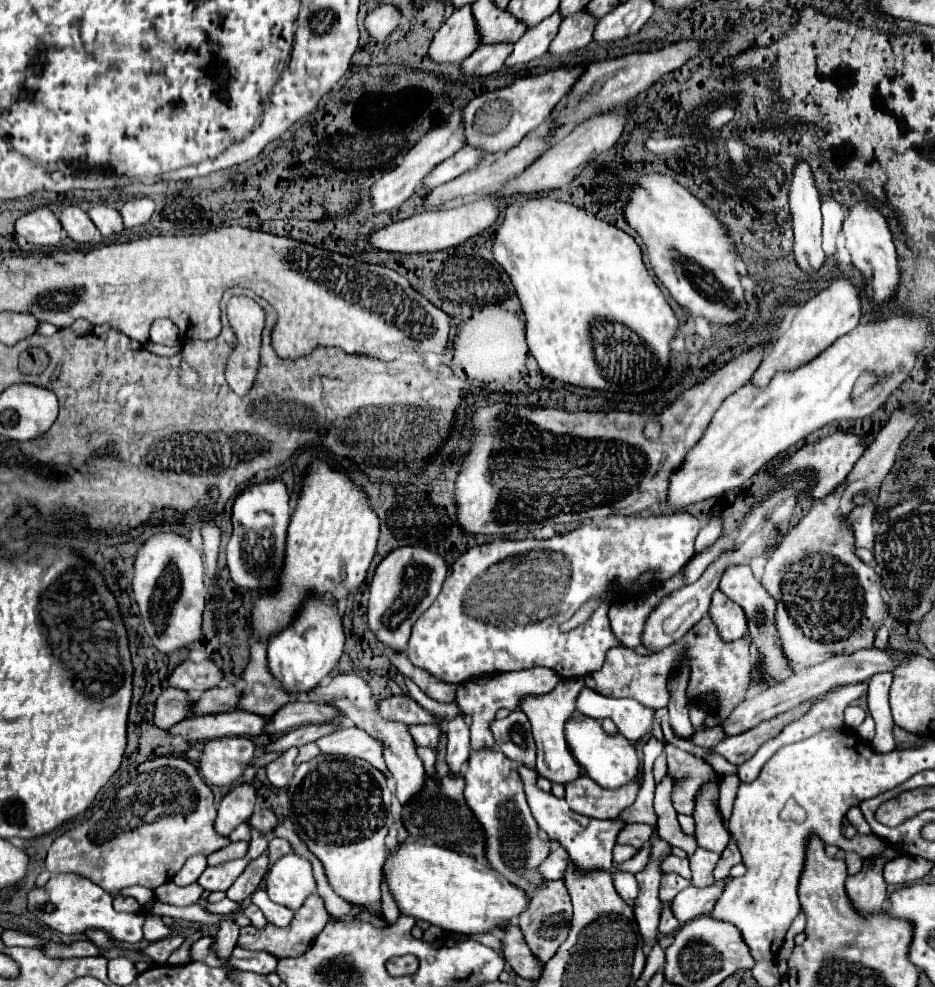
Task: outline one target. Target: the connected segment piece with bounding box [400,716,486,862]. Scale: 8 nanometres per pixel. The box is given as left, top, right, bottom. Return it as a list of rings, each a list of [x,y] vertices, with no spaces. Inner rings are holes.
[[[436,716],[436,724],[438,724],[442,736],[436,746],[434,774],[426,772],[424,790],[420,794],[416,794],[416,798],[408,806],[402,806],[402,812],[400,812],[402,824],[408,830],[408,834],[412,836],[412,840],[418,840],[420,836],[432,838],[434,844],[438,844],[442,848],[454,850],[458,854],[468,854],[480,862],[486,862],[486,852],[484,852],[486,850],[486,836],[484,836],[480,822],[476,820],[476,816],[472,814],[472,810],[464,802],[464,796],[462,796],[464,778],[460,774],[452,774],[446,764],[446,732],[444,732],[446,720]]]

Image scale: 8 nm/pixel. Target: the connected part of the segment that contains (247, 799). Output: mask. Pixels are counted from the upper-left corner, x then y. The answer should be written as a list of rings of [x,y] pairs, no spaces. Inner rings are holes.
[[[238,784],[234,786],[220,802],[218,816],[216,816],[216,830],[220,834],[230,834],[238,824],[246,822],[256,804],[256,788],[252,784]]]

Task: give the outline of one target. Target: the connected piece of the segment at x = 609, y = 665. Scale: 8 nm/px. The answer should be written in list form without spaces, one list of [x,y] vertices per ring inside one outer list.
[[[704,616],[692,630],[688,630],[680,640],[676,640],[672,646],[664,648],[660,654],[643,656],[634,650],[624,646],[611,648],[606,654],[606,662],[600,668],[600,672],[590,674],[584,678],[584,684],[604,696],[610,698],[634,698],[640,704],[658,710],[668,706],[668,688],[662,688],[662,684],[668,684],[668,678],[680,668],[682,662],[688,664],[690,676],[688,676],[688,688],[686,694],[690,700],[698,700],[704,696],[714,696],[716,708],[714,714],[720,720],[726,720],[730,712],[744,700],[746,690],[752,680],[752,652],[750,652],[750,636],[746,634],[740,640],[724,642],[716,630],[716,624],[710,616]]]

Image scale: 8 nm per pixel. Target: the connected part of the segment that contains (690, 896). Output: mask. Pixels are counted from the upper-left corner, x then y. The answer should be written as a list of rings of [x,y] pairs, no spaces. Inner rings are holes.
[[[724,880],[714,882],[712,886],[704,886],[704,888],[696,888],[696,886],[688,886],[682,892],[676,894],[676,898],[672,900],[672,910],[676,914],[676,918],[686,924],[688,920],[702,916],[702,914],[712,914],[716,900],[720,898],[722,890],[724,890]]]

